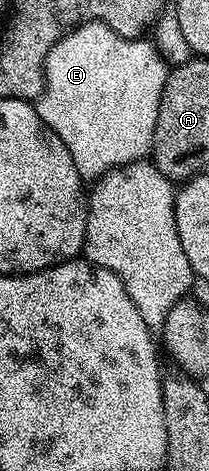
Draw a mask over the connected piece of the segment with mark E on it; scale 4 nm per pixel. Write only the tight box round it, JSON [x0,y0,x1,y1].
[36,21,168,183]

